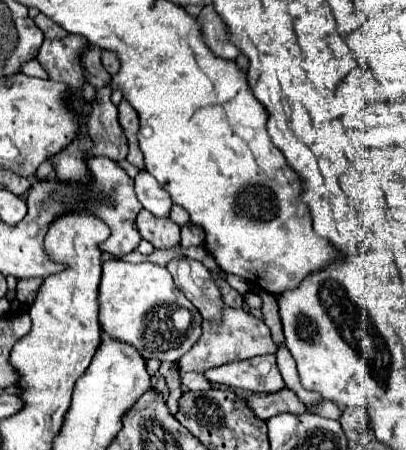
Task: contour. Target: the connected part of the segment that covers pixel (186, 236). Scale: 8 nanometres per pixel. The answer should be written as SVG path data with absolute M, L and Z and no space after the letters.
M188 223L188 225L184 225L182 227L182 239L180 239L180 247L198 247L198 245L202 245L202 241L204 241L204 231L200 229L200 227L196 227L196 225L192 225L192 223Z

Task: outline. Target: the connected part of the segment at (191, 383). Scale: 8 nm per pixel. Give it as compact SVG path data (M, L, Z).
M178 371L182 385L186 385L192 391L206 391L212 387L212 383L202 373L190 373L190 371Z

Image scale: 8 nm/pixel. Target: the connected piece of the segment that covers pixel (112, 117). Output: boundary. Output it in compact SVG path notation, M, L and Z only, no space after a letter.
M102 87L96 91L92 115L88 119L88 133L96 143L92 155L122 161L128 155L128 139L118 123L118 111L110 99L110 93L112 93L110 87Z

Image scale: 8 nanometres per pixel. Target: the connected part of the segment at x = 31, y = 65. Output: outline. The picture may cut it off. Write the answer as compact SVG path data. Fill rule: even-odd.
M32 59L32 61L28 61L26 65L22 65L22 69L20 69L24 75L28 75L28 77L40 77L40 79L46 79L48 75L46 75L46 71L42 69L42 65L36 61L36 59Z

